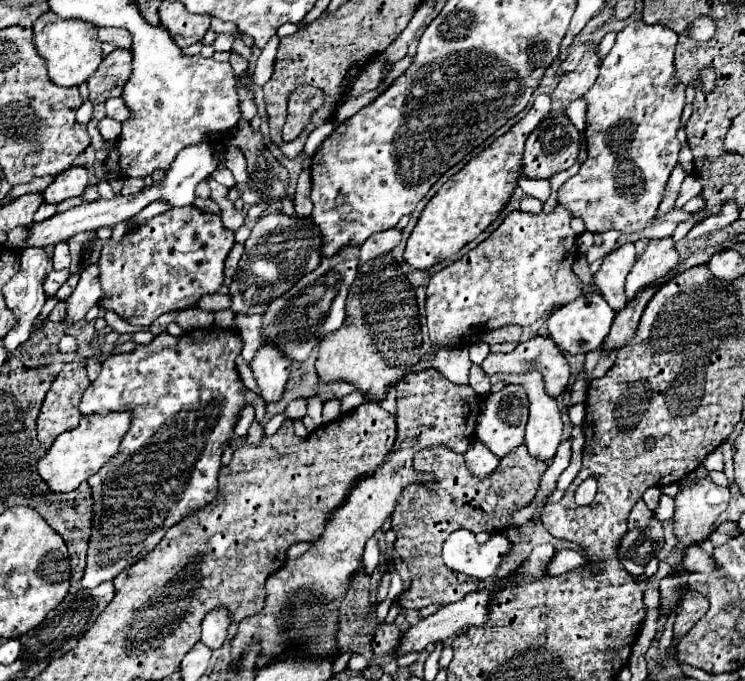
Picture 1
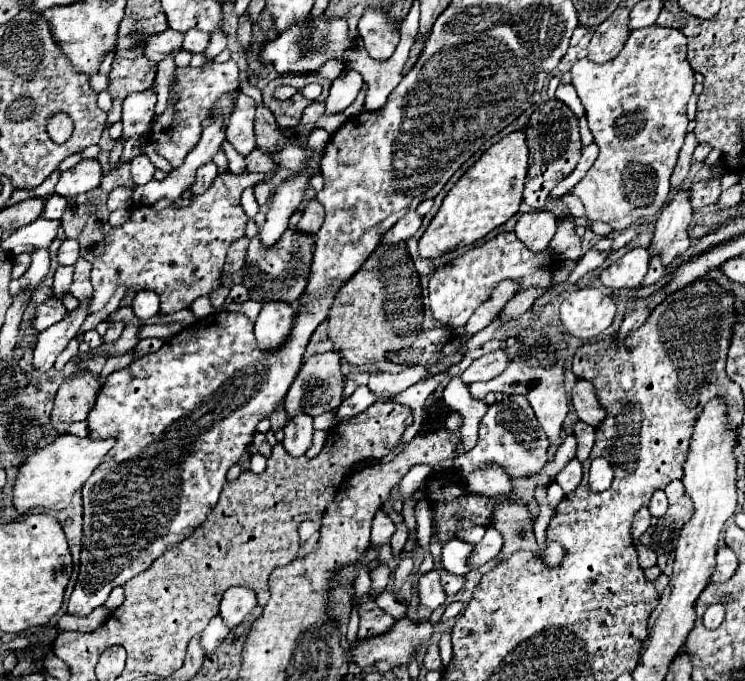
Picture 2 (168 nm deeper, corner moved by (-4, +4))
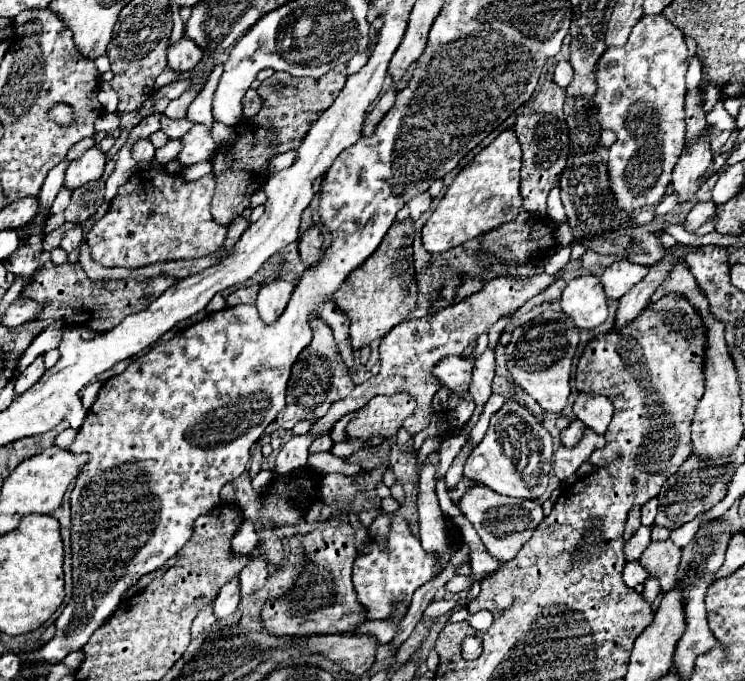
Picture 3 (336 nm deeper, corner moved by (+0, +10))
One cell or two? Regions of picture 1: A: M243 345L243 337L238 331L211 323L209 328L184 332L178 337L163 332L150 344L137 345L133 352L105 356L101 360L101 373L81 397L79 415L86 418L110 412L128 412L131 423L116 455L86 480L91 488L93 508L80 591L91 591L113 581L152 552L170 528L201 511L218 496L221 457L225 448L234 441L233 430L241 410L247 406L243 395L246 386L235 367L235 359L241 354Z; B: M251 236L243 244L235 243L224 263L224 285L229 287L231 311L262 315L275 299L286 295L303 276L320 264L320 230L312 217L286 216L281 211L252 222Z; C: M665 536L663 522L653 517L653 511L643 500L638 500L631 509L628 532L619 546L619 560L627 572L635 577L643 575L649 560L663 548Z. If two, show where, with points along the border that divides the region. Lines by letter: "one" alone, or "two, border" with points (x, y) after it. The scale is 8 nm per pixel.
A: one
B: two, border (244, 245), (237, 266), (228, 286)
C: two, border (652, 516), (644, 527), (628, 530)

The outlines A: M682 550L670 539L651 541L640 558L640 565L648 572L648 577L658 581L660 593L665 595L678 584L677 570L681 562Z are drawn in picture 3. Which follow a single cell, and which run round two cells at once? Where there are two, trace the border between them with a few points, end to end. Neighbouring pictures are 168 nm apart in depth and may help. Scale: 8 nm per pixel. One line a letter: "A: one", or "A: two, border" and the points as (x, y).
A: one

